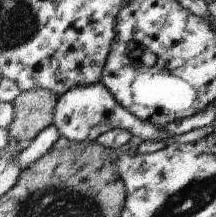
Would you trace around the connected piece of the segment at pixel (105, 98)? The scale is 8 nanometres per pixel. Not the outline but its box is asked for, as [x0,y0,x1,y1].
[53,81,169,143]

